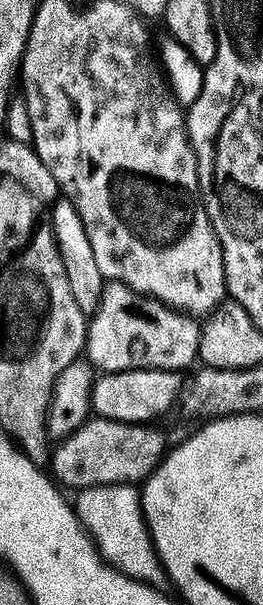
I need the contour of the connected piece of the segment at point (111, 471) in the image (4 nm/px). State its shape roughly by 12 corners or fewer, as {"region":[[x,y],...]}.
{"region":[[89,417],[55,443],[79,492],[143,483],[166,453],[152,424]]}

